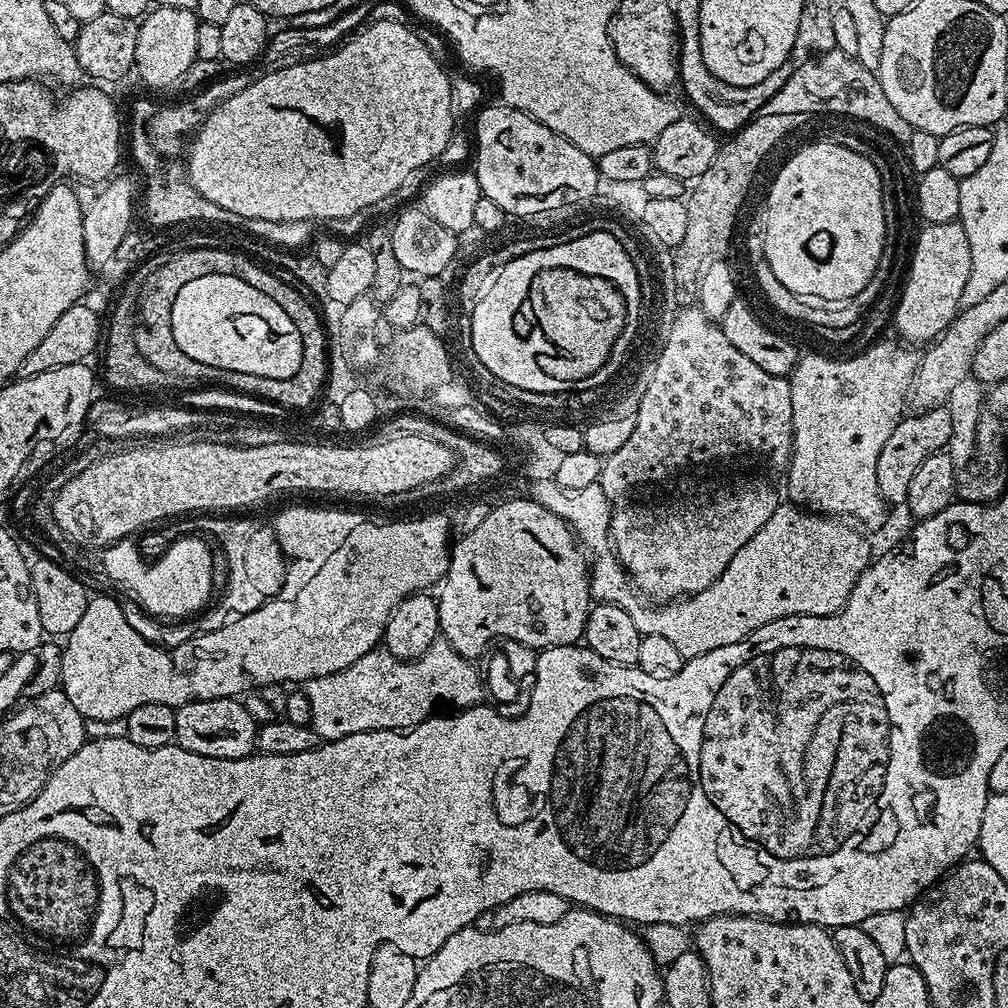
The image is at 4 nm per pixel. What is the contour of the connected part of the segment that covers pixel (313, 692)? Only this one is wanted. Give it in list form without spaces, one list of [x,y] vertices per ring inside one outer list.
[[[442,638],[417,660],[399,660],[387,648],[377,646],[362,654],[354,666],[303,685],[302,691],[310,698],[310,726],[321,741],[327,742],[370,730],[399,732],[413,728],[429,720],[439,704],[453,704],[456,710],[472,708],[486,700],[486,680],[476,666]]]

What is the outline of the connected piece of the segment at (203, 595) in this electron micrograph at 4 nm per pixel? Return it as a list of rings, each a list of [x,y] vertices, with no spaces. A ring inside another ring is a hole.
[[[194,534],[179,537],[150,563],[141,553],[139,543],[133,537],[124,537],[101,553],[102,566],[107,578],[122,588],[123,593],[135,598],[148,614],[168,620],[188,618],[209,605],[212,592],[214,562],[210,548],[203,540]]]

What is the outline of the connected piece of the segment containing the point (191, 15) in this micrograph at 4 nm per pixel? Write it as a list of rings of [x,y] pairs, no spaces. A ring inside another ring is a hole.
[[[156,6],[139,21],[134,72],[135,75],[140,75],[140,80],[146,87],[168,88],[171,84],[181,83],[186,70],[196,60],[199,25],[200,20],[190,8],[178,10]]]

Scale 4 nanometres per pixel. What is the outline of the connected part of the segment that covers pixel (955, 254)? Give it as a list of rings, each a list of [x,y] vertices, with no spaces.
[[[956,220],[924,224],[916,236],[912,265],[904,280],[904,293],[899,293],[894,305],[894,328],[901,341],[912,346],[924,346],[944,332],[960,311],[962,289],[970,278],[970,238]]]

